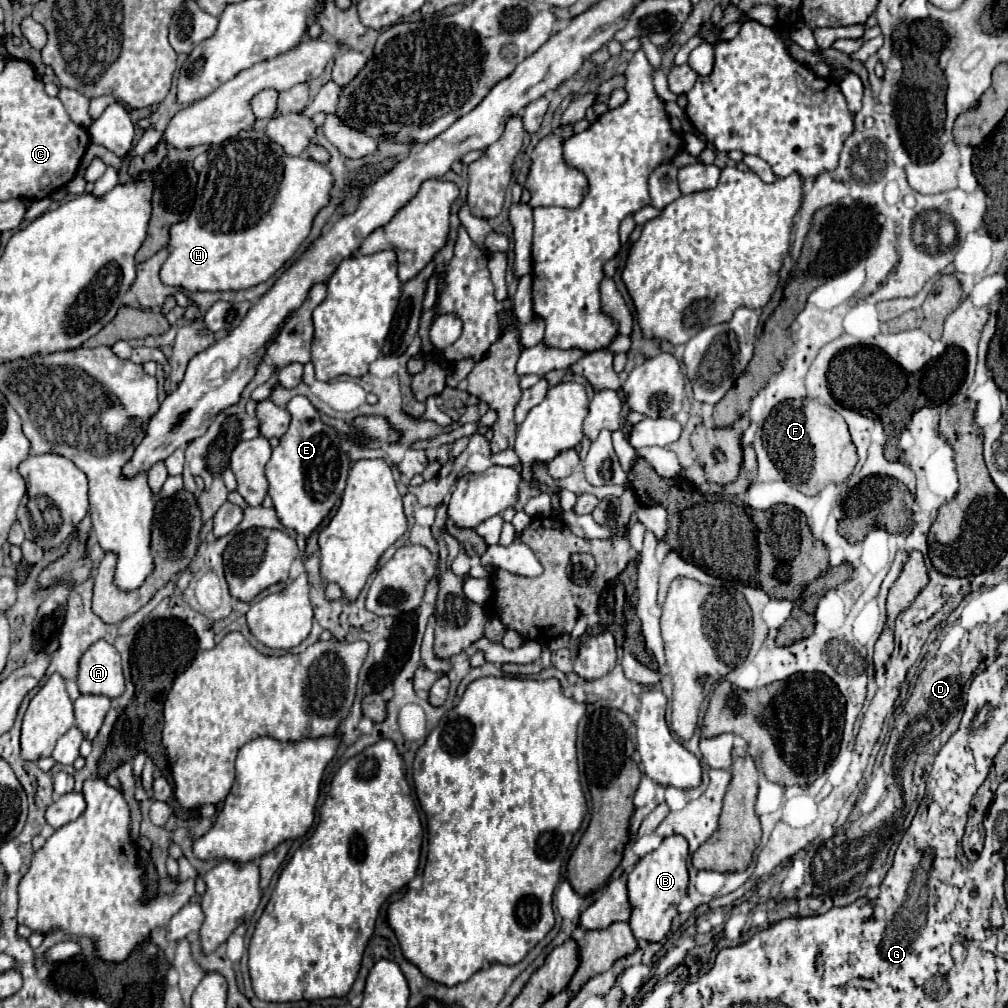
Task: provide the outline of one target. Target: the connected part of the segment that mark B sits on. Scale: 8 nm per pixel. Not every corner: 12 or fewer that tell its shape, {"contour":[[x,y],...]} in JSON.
{"contour":[[682,836],[628,874],[630,928],[660,942],[688,886]]}

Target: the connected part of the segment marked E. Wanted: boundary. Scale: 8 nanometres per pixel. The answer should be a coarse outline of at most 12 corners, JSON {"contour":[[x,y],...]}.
{"contour":[[306,396],[266,464],[282,526],[310,536],[350,460]]}

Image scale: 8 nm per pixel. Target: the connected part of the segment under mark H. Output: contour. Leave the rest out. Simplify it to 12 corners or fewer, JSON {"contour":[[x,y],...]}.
{"contour":[[244,130],[208,150],[160,280],[266,282],[334,178]]}

